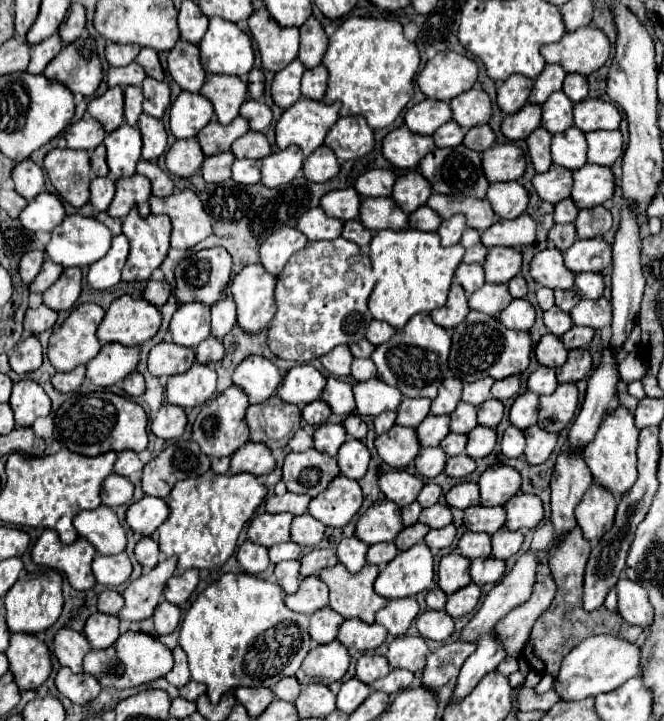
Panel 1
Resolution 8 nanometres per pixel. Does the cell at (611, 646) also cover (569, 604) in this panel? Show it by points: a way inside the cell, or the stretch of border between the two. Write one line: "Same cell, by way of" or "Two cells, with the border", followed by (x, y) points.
Two cells, with the border (555, 680), (558, 677), (563, 659), (587, 637), (607, 634), (636, 643)

